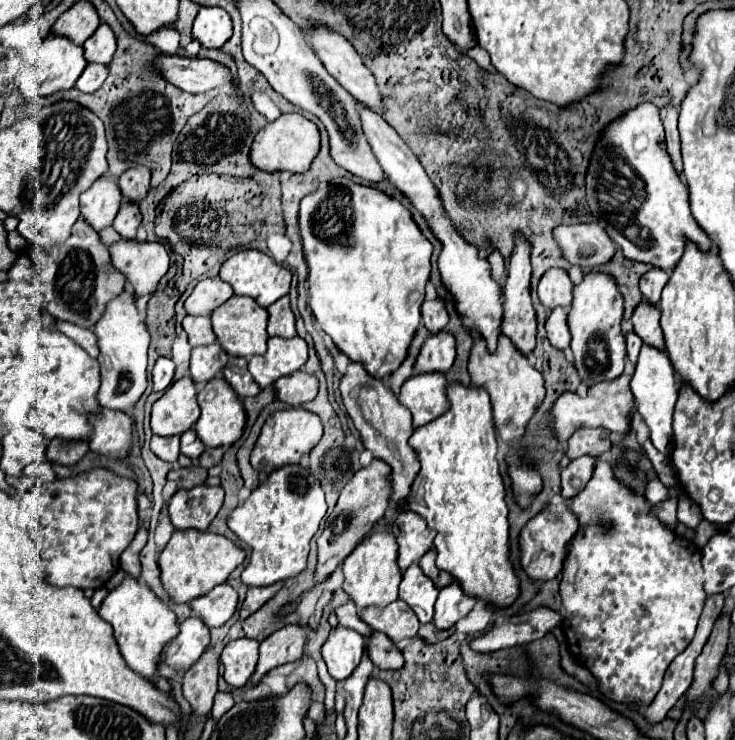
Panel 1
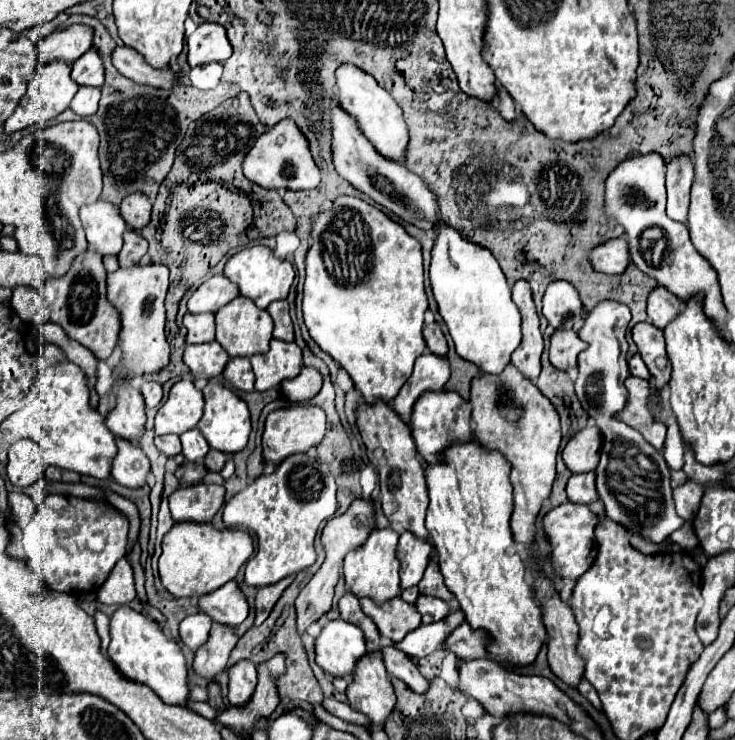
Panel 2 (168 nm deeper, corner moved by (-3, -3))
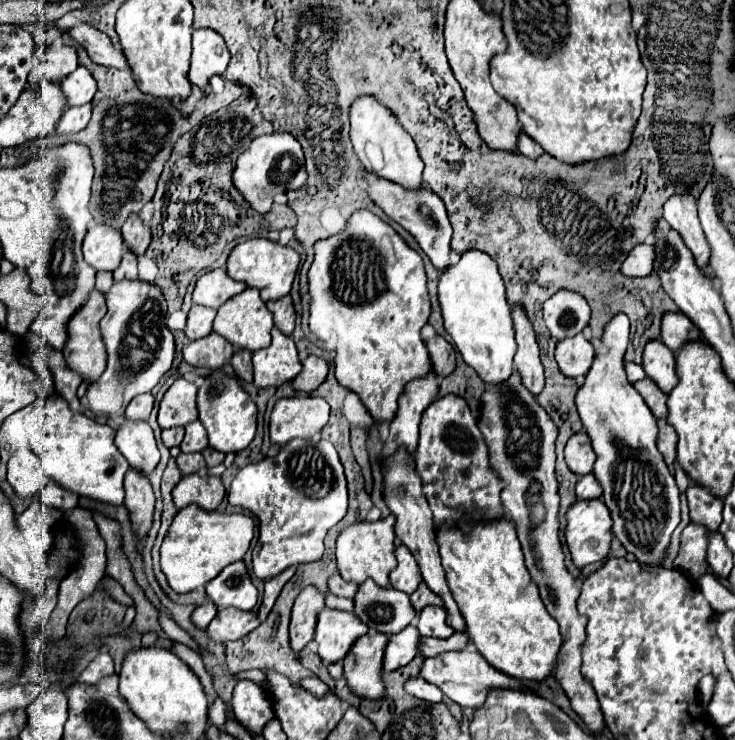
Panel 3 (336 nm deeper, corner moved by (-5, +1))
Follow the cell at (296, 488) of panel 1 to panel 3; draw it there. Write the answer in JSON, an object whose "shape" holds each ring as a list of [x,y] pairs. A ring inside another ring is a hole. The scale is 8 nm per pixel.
{"shape":[[[296,438],[282,446],[276,456],[242,468],[232,480],[228,502],[258,518],[260,538],[252,552],[252,564],[260,580],[270,580],[288,566],[322,558],[328,530],[344,518],[348,508],[344,468],[330,442]]]}

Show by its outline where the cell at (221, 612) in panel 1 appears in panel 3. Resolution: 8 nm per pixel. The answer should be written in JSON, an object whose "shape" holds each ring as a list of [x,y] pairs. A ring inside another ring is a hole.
{"shape":[[[244,562],[226,566],[212,582],[206,584],[206,594],[218,608],[232,606],[246,612],[252,610],[258,600],[256,586],[252,584]]]}

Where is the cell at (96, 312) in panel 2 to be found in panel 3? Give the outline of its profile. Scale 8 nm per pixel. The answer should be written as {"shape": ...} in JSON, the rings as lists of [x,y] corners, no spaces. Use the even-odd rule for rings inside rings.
{"shape":[[[92,288],[90,294],[88,294],[88,300],[86,304],[70,318],[68,322],[68,342],[62,350],[68,366],[72,370],[76,370],[84,380],[88,382],[94,382],[96,378],[100,378],[100,374],[106,370],[106,344],[104,344],[104,338],[102,338],[102,332],[100,332],[100,320],[106,316],[106,298],[104,294],[98,290],[98,288]]]}

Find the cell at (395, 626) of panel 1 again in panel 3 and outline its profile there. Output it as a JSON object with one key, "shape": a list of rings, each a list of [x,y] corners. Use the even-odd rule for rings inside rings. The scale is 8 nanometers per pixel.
{"shape":[[[372,580],[358,588],[354,598],[354,614],[368,628],[382,634],[396,634],[418,616],[408,594],[394,588],[380,588]]]}

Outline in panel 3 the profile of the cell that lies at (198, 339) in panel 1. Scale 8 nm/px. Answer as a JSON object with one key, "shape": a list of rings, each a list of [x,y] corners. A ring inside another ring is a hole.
{"shape":[[[192,306],[190,314],[188,314],[188,324],[186,324],[186,336],[190,340],[198,340],[204,338],[212,332],[212,322],[214,322],[216,310],[214,308],[206,308],[206,306]]]}

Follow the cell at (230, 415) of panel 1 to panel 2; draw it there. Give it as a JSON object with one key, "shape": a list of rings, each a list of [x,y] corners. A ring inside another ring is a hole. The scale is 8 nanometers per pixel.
{"shape":[[[208,382],[204,388],[204,416],[198,422],[198,430],[204,434],[208,444],[214,450],[234,454],[246,448],[248,436],[250,436],[250,412],[242,398],[238,398],[230,388],[220,384],[220,388],[214,386],[216,382]]]}

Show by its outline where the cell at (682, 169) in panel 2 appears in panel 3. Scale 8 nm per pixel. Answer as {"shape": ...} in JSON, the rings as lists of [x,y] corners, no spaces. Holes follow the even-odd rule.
{"shape":[[[684,192],[684,194],[670,196],[666,200],[666,204],[664,204],[664,220],[674,230],[680,232],[680,236],[686,242],[686,246],[692,250],[696,262],[700,264],[700,268],[706,270],[710,250],[708,250],[708,242],[706,242],[704,232],[702,232],[700,222],[698,222],[696,200],[692,198],[692,194]]]}

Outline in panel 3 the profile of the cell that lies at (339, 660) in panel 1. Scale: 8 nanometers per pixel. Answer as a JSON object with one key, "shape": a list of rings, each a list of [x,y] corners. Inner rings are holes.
{"shape":[[[324,608],[318,614],[316,624],[316,644],[318,644],[318,656],[324,664],[336,664],[346,658],[354,642],[368,632],[368,626],[360,622],[352,612],[342,610],[330,610]]]}

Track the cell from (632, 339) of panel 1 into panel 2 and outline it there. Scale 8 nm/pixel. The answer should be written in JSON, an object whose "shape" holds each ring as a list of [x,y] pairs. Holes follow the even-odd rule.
{"shape":[[[636,354],[636,356],[632,356],[630,360],[628,360],[628,368],[630,368],[630,374],[632,376],[638,376],[638,378],[644,378],[644,380],[650,380],[650,372],[648,372],[648,368],[644,366],[644,362],[642,362],[642,358]]]}

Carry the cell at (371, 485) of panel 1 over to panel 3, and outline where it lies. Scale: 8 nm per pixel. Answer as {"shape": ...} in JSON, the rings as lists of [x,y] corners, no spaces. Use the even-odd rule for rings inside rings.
{"shape":[[[306,586],[292,608],[292,620],[290,620],[290,646],[292,650],[300,652],[314,636],[314,626],[318,612],[326,606],[324,602],[326,594],[320,592],[316,586]]]}

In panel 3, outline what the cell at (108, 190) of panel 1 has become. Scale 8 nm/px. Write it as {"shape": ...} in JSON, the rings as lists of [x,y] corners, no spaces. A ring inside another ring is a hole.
{"shape":[[[94,222],[84,238],[82,252],[84,260],[96,270],[116,270],[122,258],[124,240],[120,230],[110,224]]]}

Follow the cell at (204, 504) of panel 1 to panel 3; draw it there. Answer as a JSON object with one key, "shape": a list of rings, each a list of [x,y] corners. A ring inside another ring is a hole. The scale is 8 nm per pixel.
{"shape":[[[188,474],[172,490],[172,500],[178,510],[196,504],[202,510],[216,510],[224,498],[226,490],[218,476],[208,474]]]}

